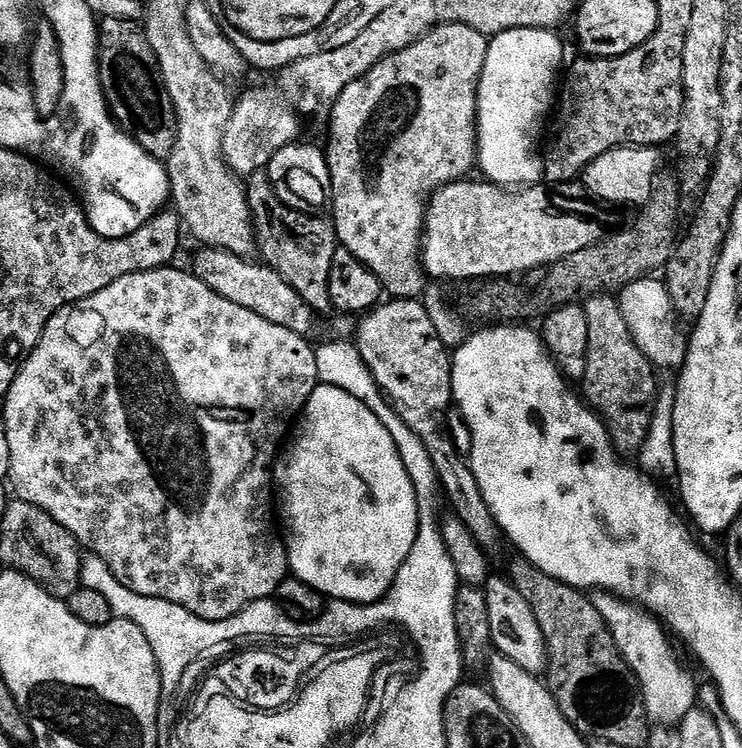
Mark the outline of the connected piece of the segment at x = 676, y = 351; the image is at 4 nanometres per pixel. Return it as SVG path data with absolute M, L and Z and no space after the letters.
M644 277L627 285L618 296L620 311L624 316L625 327L638 346L640 353L648 359L653 369L679 369L686 360L686 336L676 329L675 301L665 291L655 292L653 277Z

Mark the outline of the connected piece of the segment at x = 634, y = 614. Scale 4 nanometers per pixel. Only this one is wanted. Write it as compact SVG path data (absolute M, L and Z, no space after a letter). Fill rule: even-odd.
M600 592L595 596L595 600L592 600L595 615L606 621L615 653L618 656L620 654L644 691L644 708L649 716L647 719L652 719L664 728L675 729L698 702L698 686L693 674L682 670L679 662L668 654L665 629L655 617L643 614L635 605L609 593Z

